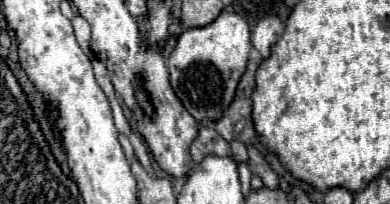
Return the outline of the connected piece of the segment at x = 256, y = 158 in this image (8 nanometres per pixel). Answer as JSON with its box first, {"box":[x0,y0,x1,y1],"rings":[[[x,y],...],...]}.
{"box":[248,144,278,188],"rings":[[[248,144],[248,152],[250,152],[250,170],[252,174],[258,174],[264,180],[264,186],[268,188],[278,188],[278,176],[272,170],[272,166],[266,162],[266,158],[260,154],[260,150],[252,144]]]}

